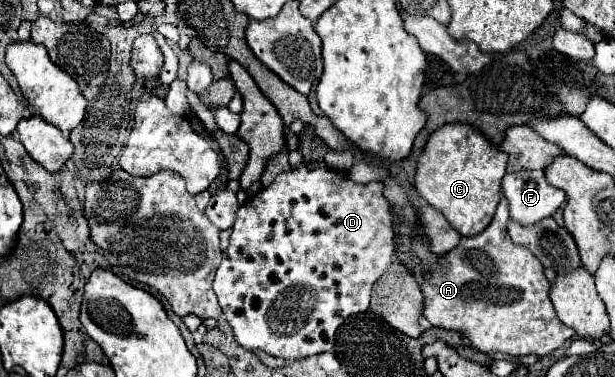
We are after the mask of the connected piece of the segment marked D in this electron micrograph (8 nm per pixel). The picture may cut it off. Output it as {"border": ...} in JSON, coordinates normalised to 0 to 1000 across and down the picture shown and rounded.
{"border":[[[496,438],[454,459],[437,496],[421,507],[408,533],[402,533],[398,544],[385,554],[385,581],[379,597],[372,655],[363,666],[363,687],[346,745],[346,767],[356,788],[356,809],[369,841],[369,857],[379,867],[385,910],[398,920],[402,931],[411,931],[411,936],[431,931],[457,952],[496,952],[496,947],[506,947],[525,931],[538,931],[545,915],[545,889],[548,889],[551,862],[574,830],[597,825],[607,751],[626,724],[626,714],[639,692],[639,650],[642,650],[639,639],[642,639],[639,565],[636,565],[636,544],[623,523],[623,491],[616,480],[587,491],[587,485],[571,480],[567,464],[561,464],[558,454],[541,454],[541,448],[525,448],[525,443],[499,448]]]}

